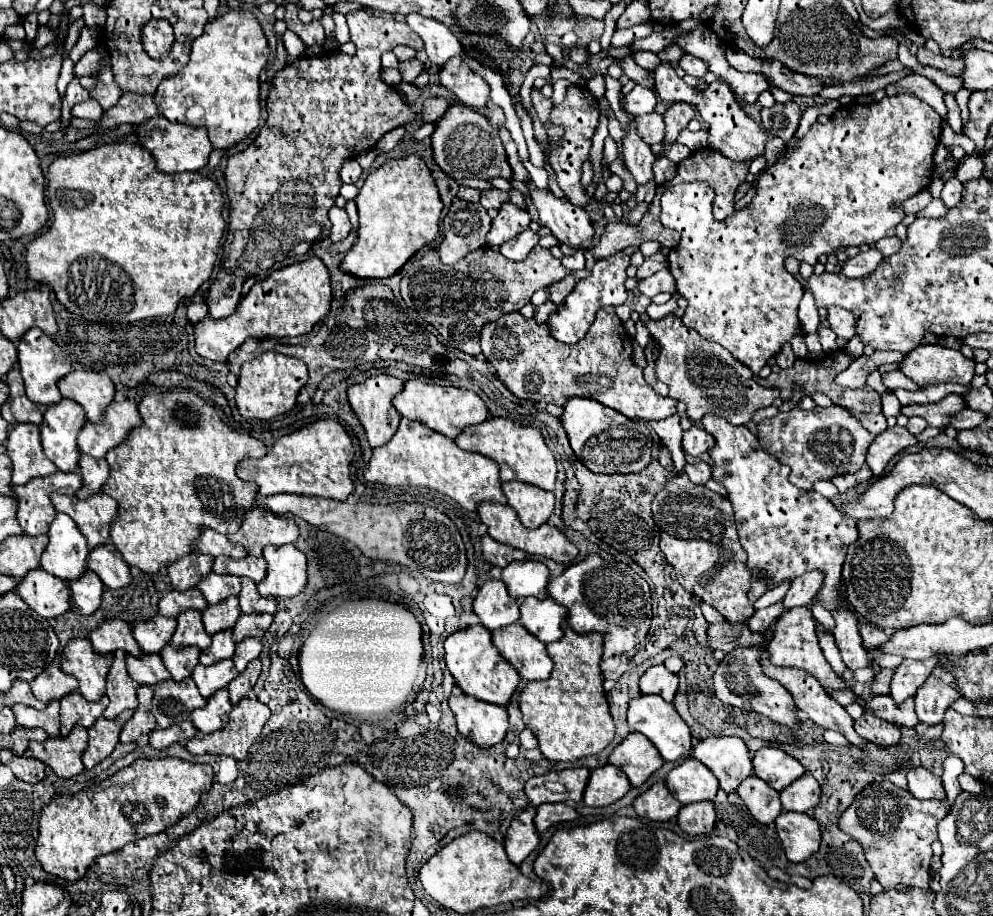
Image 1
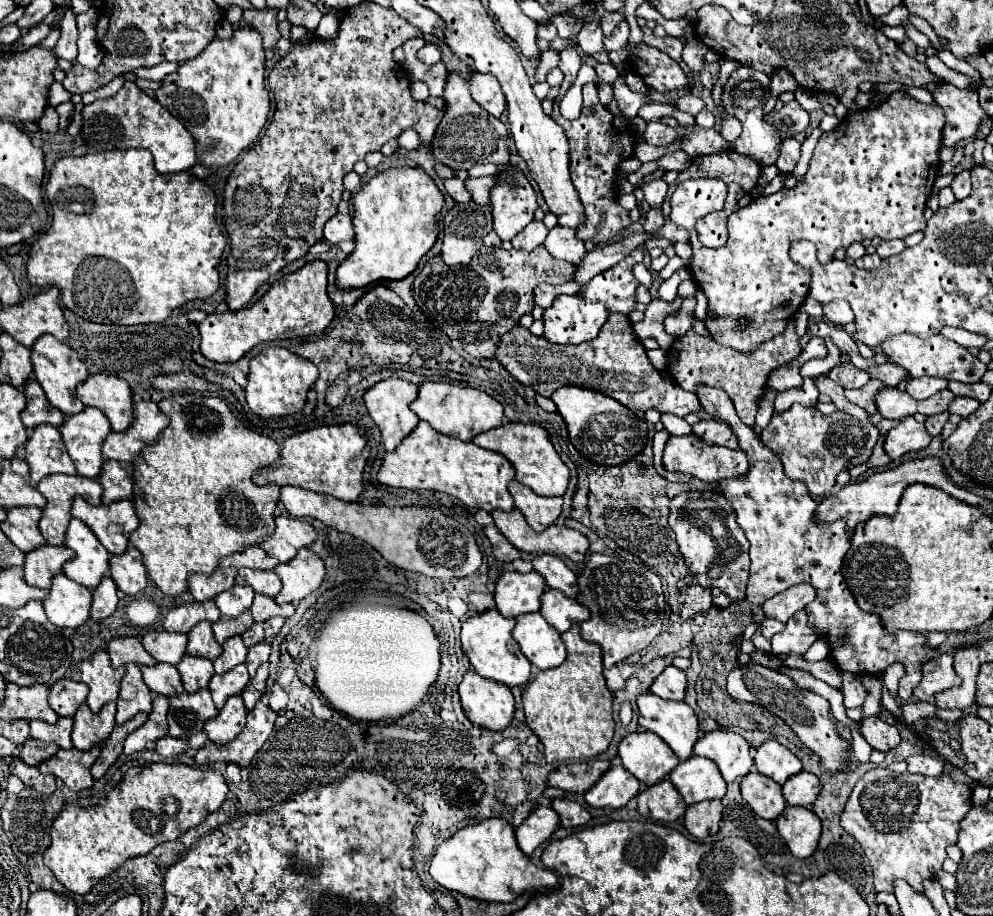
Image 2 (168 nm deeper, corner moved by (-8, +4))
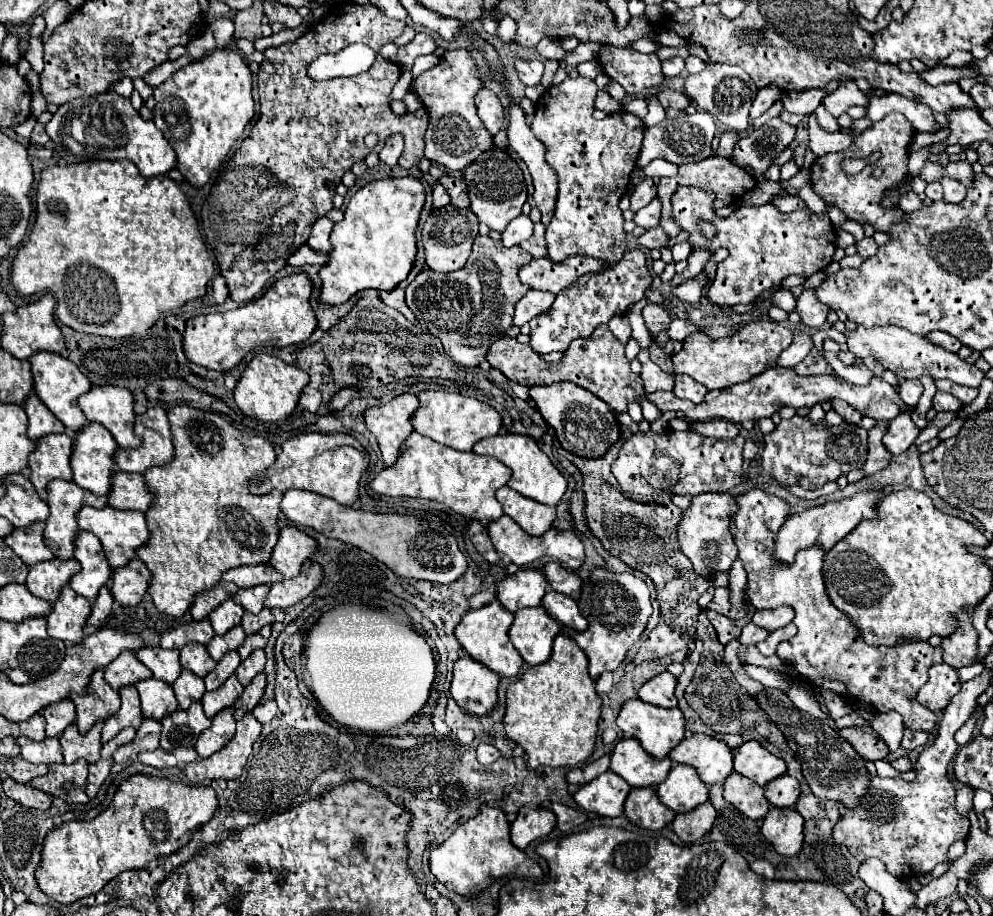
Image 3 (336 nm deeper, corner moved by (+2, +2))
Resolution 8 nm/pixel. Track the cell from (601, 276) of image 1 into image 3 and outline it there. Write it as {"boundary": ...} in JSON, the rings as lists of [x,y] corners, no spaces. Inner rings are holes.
{"boundary":[[[641,249],[627,251],[621,261],[599,273],[587,273],[579,277],[579,281],[557,293],[555,303],[551,305],[551,311],[547,315],[539,315],[529,321],[531,347],[537,353],[565,351],[571,341],[579,337],[589,337],[599,323],[609,323],[611,317],[625,315],[629,307],[645,295],[645,291],[651,287],[651,281],[653,277],[647,269],[647,259]]]}

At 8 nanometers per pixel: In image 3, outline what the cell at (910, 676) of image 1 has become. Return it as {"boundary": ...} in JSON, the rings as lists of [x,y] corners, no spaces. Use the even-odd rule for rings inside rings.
{"boundary":[[[937,663],[929,669],[929,681],[917,691],[915,699],[929,711],[939,713],[951,703],[951,697],[959,691],[959,687],[957,671],[947,663]]]}

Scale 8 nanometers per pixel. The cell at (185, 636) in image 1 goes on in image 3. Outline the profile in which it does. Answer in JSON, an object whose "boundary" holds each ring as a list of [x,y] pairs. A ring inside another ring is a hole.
{"boundary":[[[193,641],[181,649],[181,667],[193,671],[199,677],[205,677],[215,665],[217,665],[217,661],[211,659],[205,645],[199,645]]]}

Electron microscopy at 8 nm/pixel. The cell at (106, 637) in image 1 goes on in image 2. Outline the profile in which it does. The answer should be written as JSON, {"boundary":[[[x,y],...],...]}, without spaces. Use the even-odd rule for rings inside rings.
{"boundary":[[[125,637],[125,639],[113,639],[109,641],[109,647],[107,647],[107,653],[111,657],[111,663],[113,663],[113,669],[121,667],[121,665],[129,665],[129,663],[135,663],[135,665],[155,665],[157,661],[145,651],[145,647],[141,645],[139,639],[135,637]]]}

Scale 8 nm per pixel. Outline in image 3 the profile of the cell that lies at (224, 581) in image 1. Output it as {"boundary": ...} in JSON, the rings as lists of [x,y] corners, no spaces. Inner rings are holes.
{"boundary":[[[233,599],[223,601],[221,605],[217,605],[209,613],[209,621],[211,621],[211,625],[213,625],[213,629],[215,629],[217,635],[223,635],[231,627],[239,625],[241,623],[241,617],[243,617],[243,607],[239,603],[235,603]]]}

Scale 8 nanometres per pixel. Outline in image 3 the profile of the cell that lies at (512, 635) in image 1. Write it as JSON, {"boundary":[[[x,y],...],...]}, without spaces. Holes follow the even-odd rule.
{"boundary":[[[543,607],[519,609],[515,611],[509,639],[525,663],[541,665],[551,657],[553,639],[559,631],[561,625],[555,625],[555,621],[543,613]]]}

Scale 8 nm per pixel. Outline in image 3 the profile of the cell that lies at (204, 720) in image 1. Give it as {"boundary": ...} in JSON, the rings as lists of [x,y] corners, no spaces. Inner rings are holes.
{"boundary":[[[227,707],[223,711],[219,711],[213,717],[213,723],[209,729],[205,729],[195,743],[195,749],[201,757],[209,757],[215,751],[219,751],[221,747],[225,747],[229,743],[229,739],[235,733],[235,717],[233,717],[233,707]]]}

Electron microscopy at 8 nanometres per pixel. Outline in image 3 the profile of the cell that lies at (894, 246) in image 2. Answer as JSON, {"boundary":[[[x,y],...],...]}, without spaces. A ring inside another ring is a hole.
{"boundary":[[[865,237],[863,241],[857,243],[857,251],[859,251],[859,255],[865,257],[865,259],[867,259],[867,257],[873,257],[873,255],[877,253],[877,247],[879,247],[879,245],[877,245],[875,239],[871,239],[871,237]]]}

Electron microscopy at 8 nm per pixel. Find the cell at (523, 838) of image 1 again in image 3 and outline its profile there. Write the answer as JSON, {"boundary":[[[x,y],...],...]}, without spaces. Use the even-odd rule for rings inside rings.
{"boundary":[[[523,807],[517,813],[517,819],[511,823],[511,843],[517,849],[525,849],[529,843],[547,837],[555,827],[555,815],[551,809],[541,807]]]}

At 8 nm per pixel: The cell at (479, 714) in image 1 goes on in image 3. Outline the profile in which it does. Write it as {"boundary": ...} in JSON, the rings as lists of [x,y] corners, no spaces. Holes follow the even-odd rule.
{"boundary":[[[467,655],[457,659],[453,667],[451,697],[455,703],[471,715],[487,715],[497,705],[499,677],[487,671],[485,665],[471,661]]]}

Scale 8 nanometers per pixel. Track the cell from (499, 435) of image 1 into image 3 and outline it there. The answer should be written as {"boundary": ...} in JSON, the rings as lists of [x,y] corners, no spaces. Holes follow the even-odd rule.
{"boundary":[[[507,433],[507,435],[493,435],[487,439],[481,439],[473,445],[473,451],[479,455],[491,455],[495,459],[499,459],[501,463],[505,463],[513,475],[509,479],[509,487],[515,489],[517,493],[539,501],[543,505],[555,507],[559,503],[559,499],[563,497],[563,493],[567,491],[567,481],[565,477],[551,465],[549,457],[539,449],[539,445],[535,443],[533,437],[529,435],[515,435],[515,433]]]}

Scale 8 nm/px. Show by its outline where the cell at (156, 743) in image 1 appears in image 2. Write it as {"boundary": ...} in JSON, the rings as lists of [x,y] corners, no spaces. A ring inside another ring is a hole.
{"boundary":[[[165,735],[163,739],[159,739],[159,741],[155,743],[155,751],[157,751],[161,757],[177,757],[177,755],[185,753],[187,749],[189,749],[187,741],[183,741],[183,739],[173,739],[173,737],[169,737],[169,735]]]}

